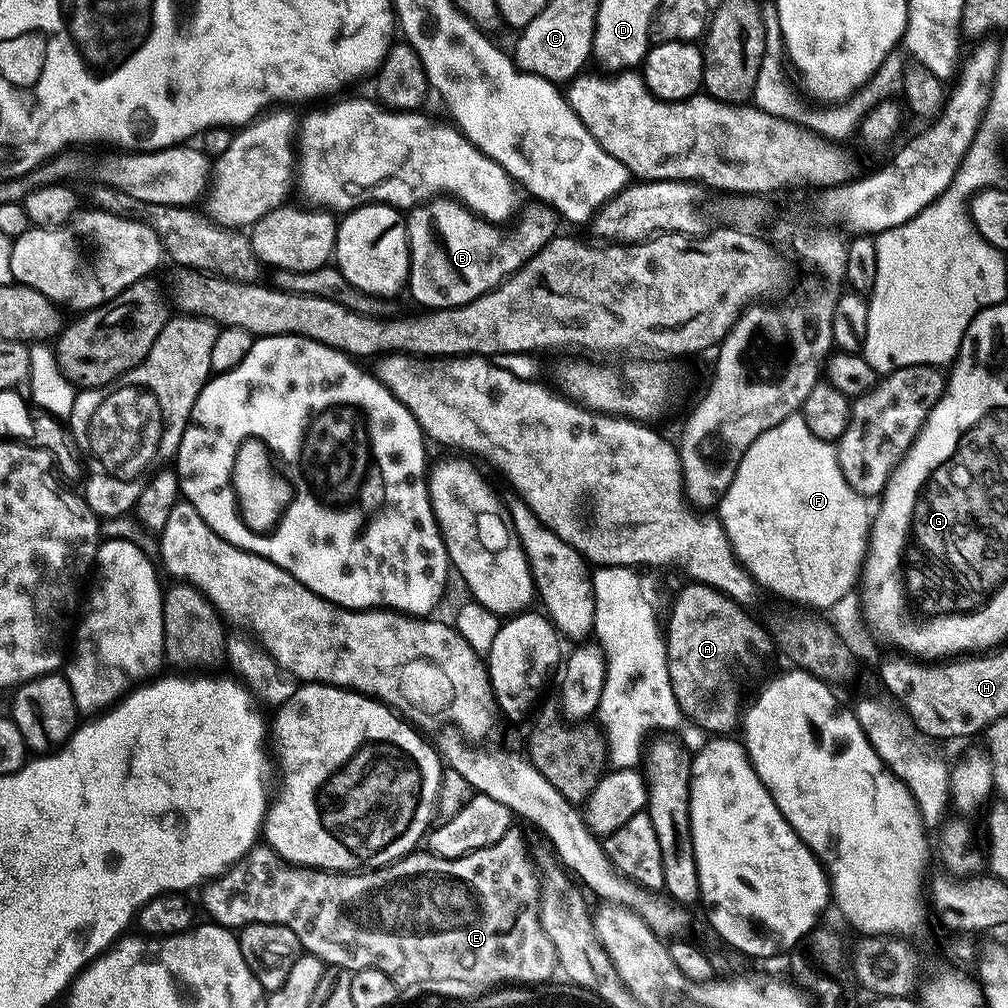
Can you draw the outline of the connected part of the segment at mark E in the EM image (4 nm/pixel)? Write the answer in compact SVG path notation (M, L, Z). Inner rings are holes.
M512 834L501 840L499 844L491 844L482 850L474 850L458 858L442 858L427 850L413 850L392 864L355 872L321 872L319 868L302 868L288 864L272 848L255 846L228 871L207 881L203 885L202 893L204 892L204 908L212 915L209 917L229 930L239 930L245 924L258 922L281 924L294 930L294 934L298 934L298 942L307 955L318 957L319 960L324 961L325 965L348 968L352 973L363 968L377 968L395 982L397 989L404 990L404 988L416 988L419 984L440 984L443 980L453 980L454 983L466 984L465 986L475 986L491 981L497 981L501 986L540 986L551 981L555 977L552 975L557 975L558 965L554 946L545 934L544 927L540 925L541 889L541 877L539 875L536 877L536 868L532 865L527 850L524 849L523 838Z

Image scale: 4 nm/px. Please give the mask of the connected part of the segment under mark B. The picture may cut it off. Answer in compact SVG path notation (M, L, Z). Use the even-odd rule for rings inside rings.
M433 198L425 203L417 204L407 213L408 225L408 253L410 266L408 267L407 291L412 291L414 299L424 310L433 308L453 308L462 306L474 298L497 288L507 276L517 272L532 255L542 246L552 241L557 235L556 220L558 216L549 205L543 202L532 202L532 205L520 216L520 221L512 228L508 240L499 232L497 225L490 220L484 220L456 198Z

